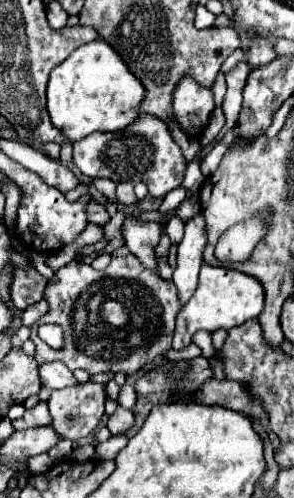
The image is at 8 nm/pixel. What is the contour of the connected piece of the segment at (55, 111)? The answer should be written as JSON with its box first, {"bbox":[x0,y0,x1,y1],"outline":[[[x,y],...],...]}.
{"bbox":[46,39,142,141],"outline":[[[96,39],[78,47],[66,61],[52,69],[46,97],[52,125],[58,127],[70,141],[78,141],[94,131],[118,131],[134,123],[138,117],[138,103],[142,103],[142,83],[138,83],[138,79],[126,71],[126,63],[118,59],[118,53],[104,39]]]}

